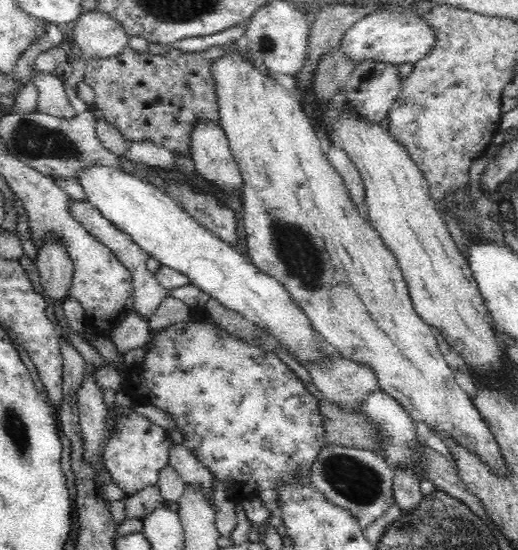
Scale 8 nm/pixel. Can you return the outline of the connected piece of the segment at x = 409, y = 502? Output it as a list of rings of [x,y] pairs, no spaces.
[[[397,466],[394,471],[393,492],[397,506],[403,513],[413,512],[419,504],[423,494],[419,489],[420,478],[412,468]]]

